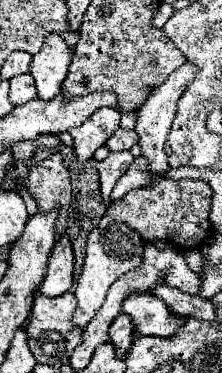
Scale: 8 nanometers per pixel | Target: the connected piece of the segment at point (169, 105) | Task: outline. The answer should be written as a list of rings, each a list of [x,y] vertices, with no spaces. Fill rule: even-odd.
[[[184,63],[180,69],[176,69],[160,87],[156,87],[156,91],[152,91],[152,95],[148,97],[148,103],[144,103],[144,107],[138,111],[138,125],[136,125],[136,133],[140,135],[140,147],[142,147],[142,155],[150,161],[152,171],[162,177],[164,171],[168,169],[168,159],[164,153],[164,143],[166,143],[166,135],[170,131],[172,119],[174,119],[174,111],[176,111],[176,101],[180,99],[184,87],[192,81],[192,75],[196,73],[196,67],[192,67],[192,63]]]

